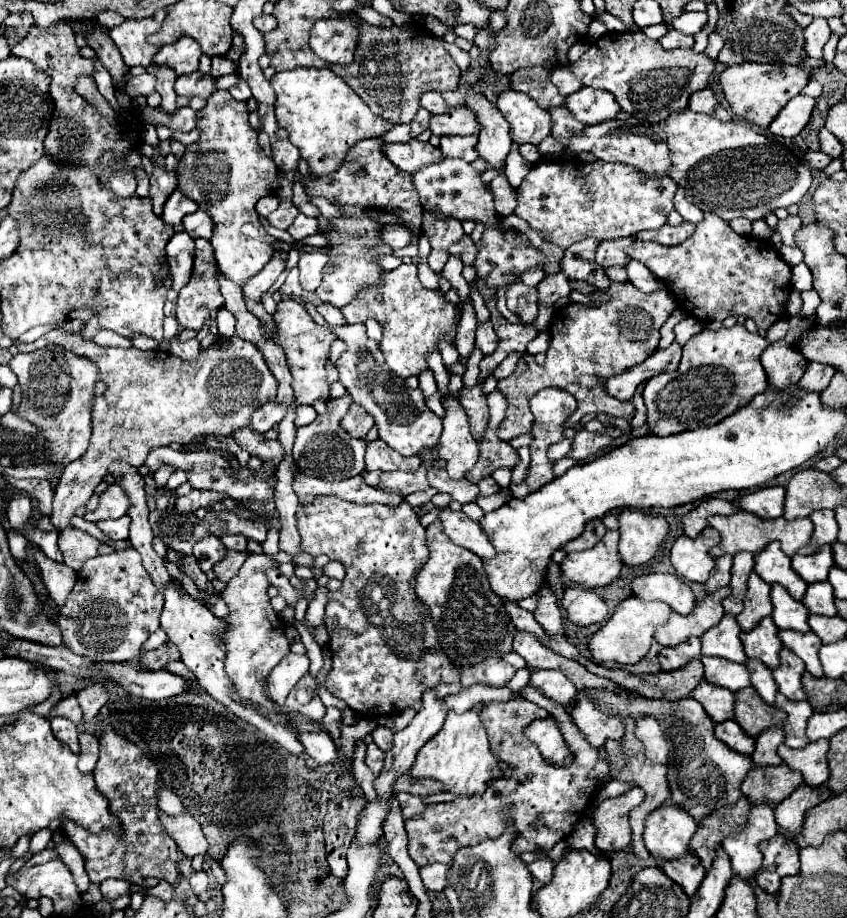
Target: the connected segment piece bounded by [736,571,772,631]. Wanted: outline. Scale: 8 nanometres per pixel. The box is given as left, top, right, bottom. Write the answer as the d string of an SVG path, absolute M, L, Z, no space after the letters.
M750 573L748 579L748 591L744 595L744 609L738 613L736 621L744 631L754 629L758 621L766 615L772 613L772 603L770 603L770 585L758 577L758 573Z

